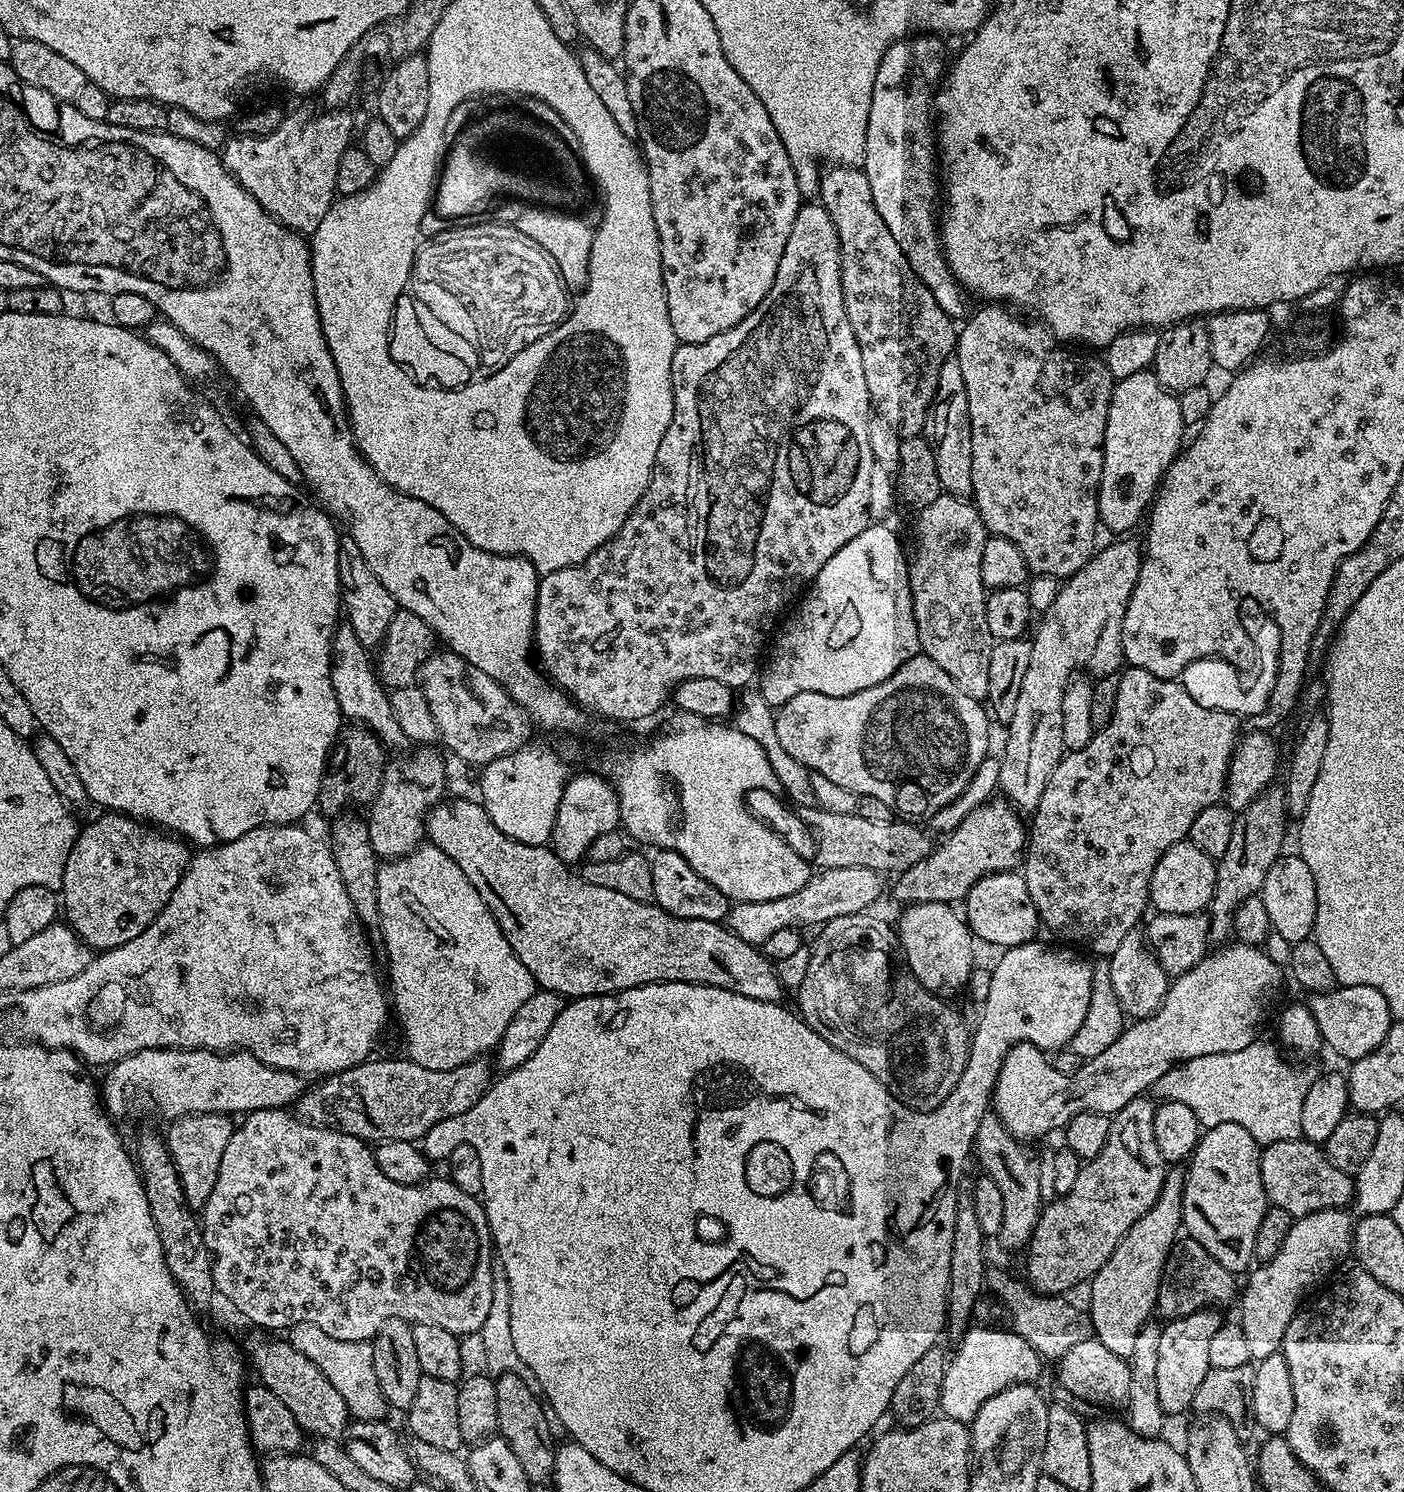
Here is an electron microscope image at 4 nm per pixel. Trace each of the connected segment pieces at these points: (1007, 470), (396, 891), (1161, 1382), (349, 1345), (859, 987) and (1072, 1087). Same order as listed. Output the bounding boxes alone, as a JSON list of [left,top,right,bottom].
[[954,302,1112,578],[378,842,538,1070],[1158,1310,1222,1414],[286,1322,389,1420],[794,914,970,1112],[1048,942,1283,1134]]

